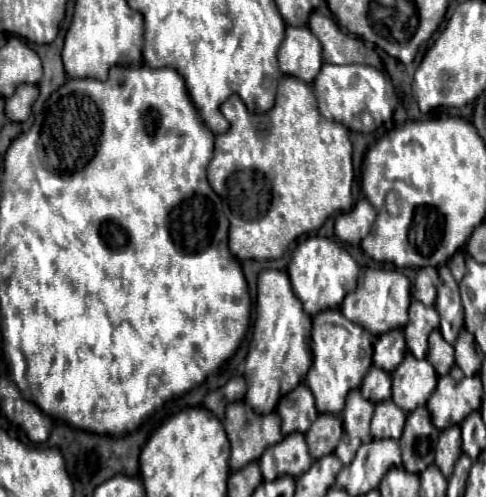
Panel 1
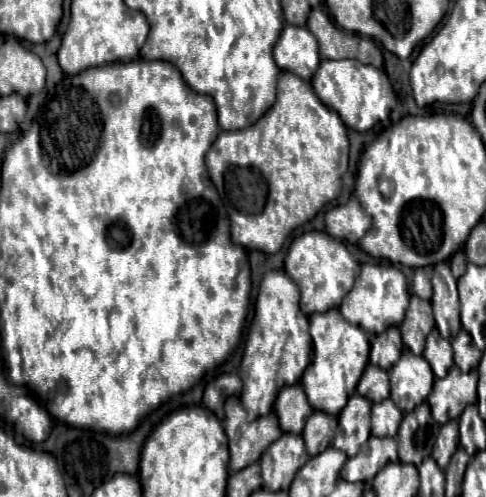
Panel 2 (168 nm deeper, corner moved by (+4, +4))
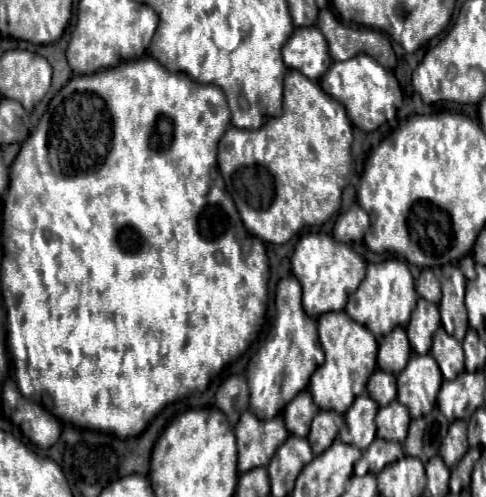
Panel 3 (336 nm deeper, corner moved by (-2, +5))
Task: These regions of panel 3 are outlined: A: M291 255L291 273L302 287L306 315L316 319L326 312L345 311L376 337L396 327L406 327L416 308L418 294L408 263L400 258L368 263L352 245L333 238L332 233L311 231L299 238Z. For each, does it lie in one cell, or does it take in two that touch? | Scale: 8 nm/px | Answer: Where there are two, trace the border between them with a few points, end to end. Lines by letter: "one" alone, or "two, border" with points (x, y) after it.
A: two, border (368, 263), (360, 284), (347, 298), (344, 310)

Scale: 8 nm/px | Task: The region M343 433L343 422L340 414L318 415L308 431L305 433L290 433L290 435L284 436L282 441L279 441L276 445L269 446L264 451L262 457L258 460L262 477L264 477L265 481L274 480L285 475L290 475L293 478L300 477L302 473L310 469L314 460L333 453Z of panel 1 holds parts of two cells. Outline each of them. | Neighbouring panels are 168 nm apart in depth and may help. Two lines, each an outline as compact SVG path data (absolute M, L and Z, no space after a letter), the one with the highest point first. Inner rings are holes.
M320 414L306 431L305 437L309 456L313 460L333 453L343 434L343 422L340 414Z
M294 432L284 436L276 445L269 446L258 463L262 477L268 481L285 475L300 477L310 469L314 460L309 456L305 434Z

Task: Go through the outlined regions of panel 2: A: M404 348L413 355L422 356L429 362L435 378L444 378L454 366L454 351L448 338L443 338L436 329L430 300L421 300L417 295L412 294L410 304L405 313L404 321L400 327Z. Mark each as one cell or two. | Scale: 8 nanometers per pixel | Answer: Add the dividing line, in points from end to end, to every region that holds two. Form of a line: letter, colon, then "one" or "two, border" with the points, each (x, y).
A: two, border (435, 328), (425, 337), (422, 355)

